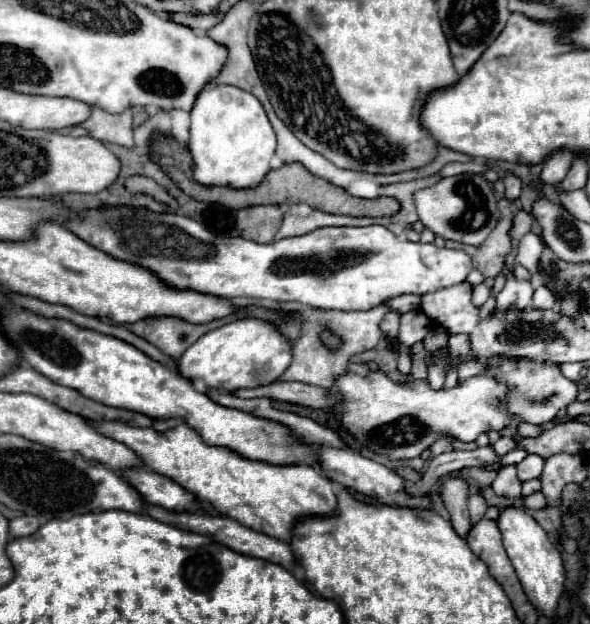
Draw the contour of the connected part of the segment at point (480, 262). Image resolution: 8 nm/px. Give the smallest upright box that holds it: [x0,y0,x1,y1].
[457,198,517,278]

